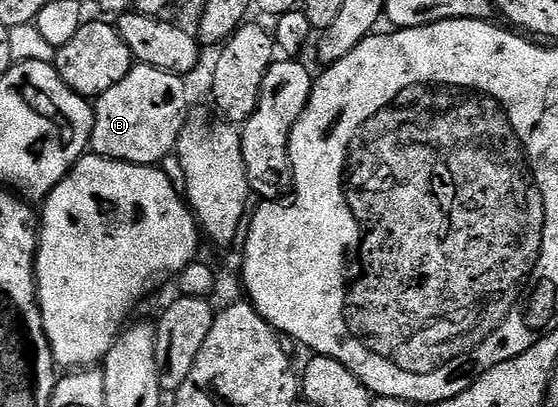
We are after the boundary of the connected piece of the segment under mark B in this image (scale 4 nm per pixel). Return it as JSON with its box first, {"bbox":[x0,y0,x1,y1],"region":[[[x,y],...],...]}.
{"bbox":[90,65,187,166],"region":[[[132,65],[125,80],[113,84],[109,92],[94,99],[95,123],[90,149],[102,158],[128,162],[138,166],[153,166],[172,157],[181,128],[187,122],[187,86],[182,77],[161,68]]]}

